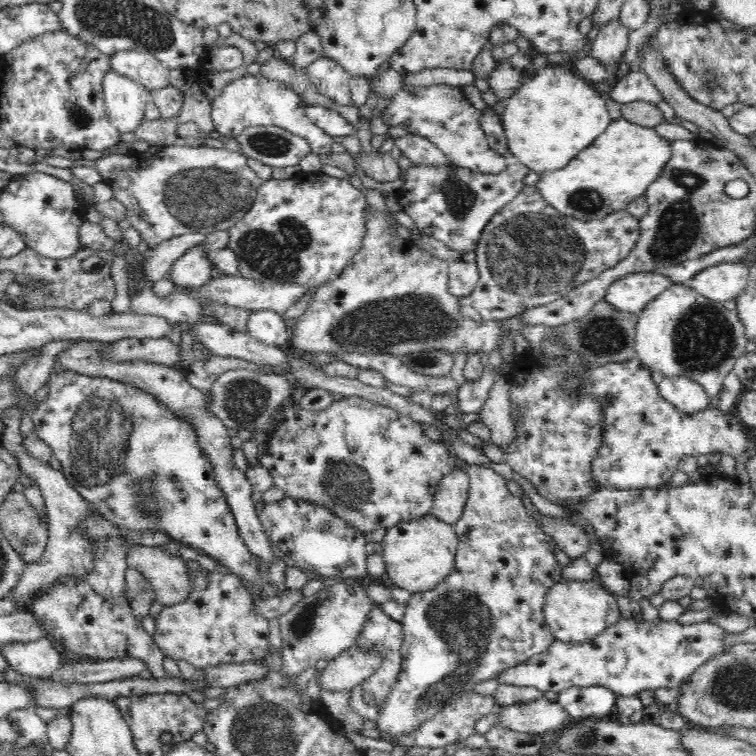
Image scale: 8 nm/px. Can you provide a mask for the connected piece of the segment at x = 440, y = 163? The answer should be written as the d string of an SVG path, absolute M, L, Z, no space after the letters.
M406 136L396 140L395 146L409 158L412 165L416 167L447 167L451 166L448 157L436 149L428 138Z

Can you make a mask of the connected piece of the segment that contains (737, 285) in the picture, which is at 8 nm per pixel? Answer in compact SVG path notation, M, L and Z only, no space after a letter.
M723 262L707 267L688 280L687 285L710 301L723 303L735 298L746 288L748 265Z

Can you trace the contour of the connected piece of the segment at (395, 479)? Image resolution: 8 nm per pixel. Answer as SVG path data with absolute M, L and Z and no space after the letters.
M350 394L339 401L333 403L322 412L312 412L304 410L299 404L293 404L285 409L282 424L278 426L277 431L271 433L266 442L267 453L262 456L259 464L272 476L273 487L284 492L284 498L290 498L293 501L308 502L312 506L320 506L321 509L328 510L330 514L338 518L350 529L356 529L356 532L363 535L368 532L374 532L378 528L388 528L396 526L400 522L409 522L416 518L427 516L433 510L434 492L442 478L450 474L456 468L457 457L454 455L448 444L443 441L436 442L424 434L419 422L410 417L400 414L387 403L376 402L374 398L364 398L360 394Z

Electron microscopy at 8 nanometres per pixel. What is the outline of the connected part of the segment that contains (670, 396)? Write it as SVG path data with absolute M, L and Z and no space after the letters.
M686 374L663 375L657 385L660 394L680 410L702 410L711 400L702 384Z

